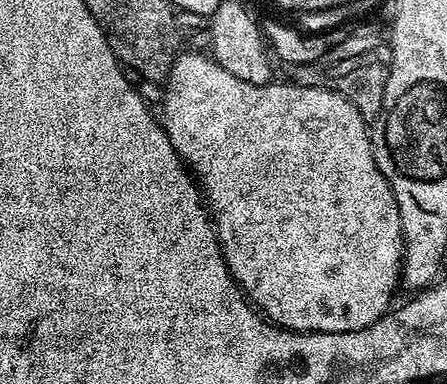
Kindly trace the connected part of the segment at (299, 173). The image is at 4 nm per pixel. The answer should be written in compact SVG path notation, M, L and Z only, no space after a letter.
M185 50L174 60L169 79L164 81L165 116L163 127L171 146L181 156L181 161L195 177L205 207L217 230L217 241L241 291L276 327L290 328L293 332L354 332L371 326L379 317L390 311L394 303L393 291L401 284L401 265L405 255L405 241L401 238L401 219L395 194L383 178L375 162L373 140L369 136L370 125L346 96L326 88L304 88L292 82L277 84L252 84L227 74L212 55L201 50Z

